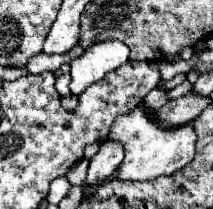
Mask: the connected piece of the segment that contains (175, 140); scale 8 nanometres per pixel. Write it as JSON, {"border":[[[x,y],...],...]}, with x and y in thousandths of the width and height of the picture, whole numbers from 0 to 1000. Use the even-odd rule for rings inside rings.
{"border":[[[662,498],[634,526],[559,545],[531,593],[531,622],[512,632],[512,651],[493,670],[568,679],[568,699],[587,718],[587,756],[540,823],[540,842],[559,861],[700,871],[746,842],[793,842],[793,833],[869,804],[915,746],[925,641],[915,641],[906,593],[859,593],[859,603],[822,603],[822,612],[756,603],[737,584],[737,565]]]}

